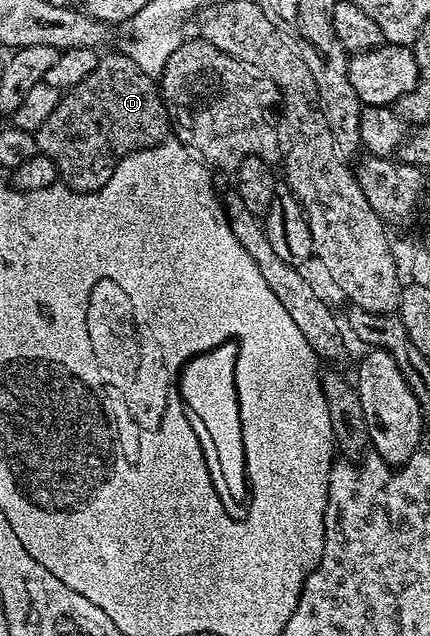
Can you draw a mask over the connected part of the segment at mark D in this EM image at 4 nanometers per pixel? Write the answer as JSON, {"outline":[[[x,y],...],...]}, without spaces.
{"outline":[[[112,53],[103,54],[96,69],[92,69],[92,73],[88,73],[80,85],[70,88],[59,98],[52,115],[34,132],[34,139],[38,142],[38,154],[48,157],[52,165],[56,165],[59,180],[71,191],[99,191],[125,155],[163,143],[171,131],[172,124],[162,104],[159,84],[129,57]]]}

